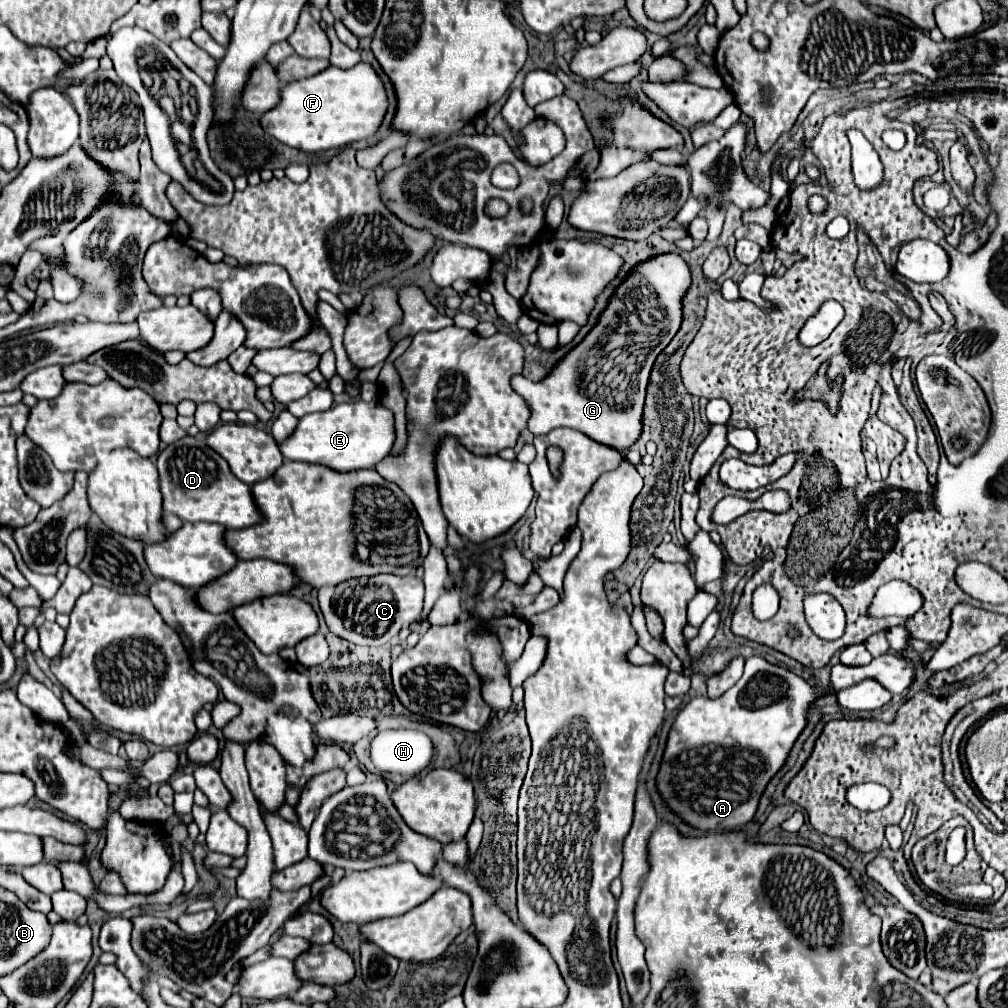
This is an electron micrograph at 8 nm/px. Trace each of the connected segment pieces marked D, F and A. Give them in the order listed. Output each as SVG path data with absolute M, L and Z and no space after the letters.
M185 436L165 446L157 456L157 470L163 510L173 512L183 522L215 522L227 530L249 528L261 522L261 514L253 506L251 486L231 474L227 462L205 444L203 436Z
M359 62L347 70L329 66L313 78L285 84L281 88L279 104L259 118L259 126L285 146L303 152L319 152L343 148L351 142L373 136L385 116L385 110L387 96L379 76L369 64Z
M751 656L745 662L741 680L721 698L711 700L697 696L675 716L665 742L659 774L655 778L657 792L665 806L683 822L703 832L735 830L749 822L767 782L783 766L793 742L805 728L805 710L817 696L821 696L821 690L811 688L803 678L785 668L773 666L759 656Z

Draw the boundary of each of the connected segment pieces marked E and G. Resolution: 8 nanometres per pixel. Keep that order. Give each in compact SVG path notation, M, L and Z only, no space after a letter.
M349 402L337 404L327 412L313 412L299 420L295 432L283 442L277 442L287 460L321 464L335 472L351 472L359 468L373 468L383 460L395 442L393 412L379 402Z
M663 252L663 254L651 256L651 258L643 260L641 264L637 264L637 266L627 274L627 278L623 278L623 282L615 288L613 296L611 296L609 302L607 302L607 308L601 312L601 316L599 316L597 324L593 326L593 330L591 330L573 350L569 350L569 352L555 364L555 368L553 368L543 380L531 382L531 380L527 380L527 378L523 378L523 376L515 376L515 378L513 378L513 388L515 388L515 390L531 404L531 408L533 408L533 418L529 420L529 432L535 434L535 436L541 436L541 434L549 434L549 432L551 432L553 428L557 428L557 426L567 426L567 428L573 428L573 430L581 430L583 434L587 434L587 436L593 438L595 442L605 444L605 446L617 450L619 454L625 454L625 450L629 450L629 446L633 446L633 444L641 438L641 434L643 434L643 410L645 410L645 396L647 396L647 386L649 386L649 374L651 374L651 368L653 368L657 356L669 346L669 342L671 342L671 340L677 336L677 332L681 330L681 324L683 324L683 298L685 298L685 294L689 292L689 288L691 288L691 270L689 270L687 262L685 262L677 252Z

